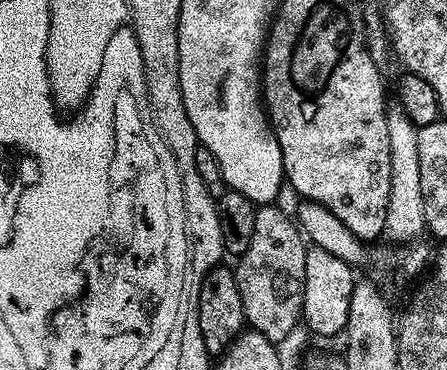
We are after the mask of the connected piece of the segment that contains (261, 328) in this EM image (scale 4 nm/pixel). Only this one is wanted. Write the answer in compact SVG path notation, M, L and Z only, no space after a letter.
M274 205L257 206L254 238L250 249L239 256L240 264L235 264L234 270L247 326L262 333L271 343L280 344L301 322L308 250L305 236L289 216Z

